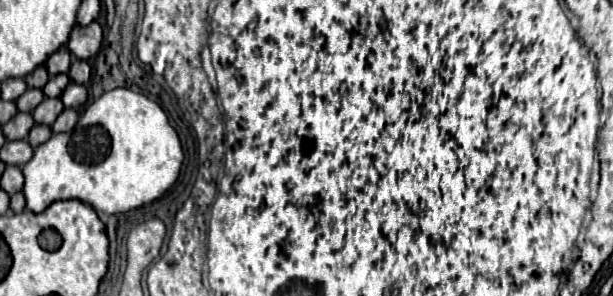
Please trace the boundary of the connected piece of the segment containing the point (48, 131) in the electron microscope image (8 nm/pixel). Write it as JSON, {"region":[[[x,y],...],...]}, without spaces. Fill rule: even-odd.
{"region":[[[34,124],[30,134],[28,134],[28,142],[36,148],[40,144],[44,144],[48,138],[52,136],[52,128],[50,126],[44,126],[44,124]]]}

